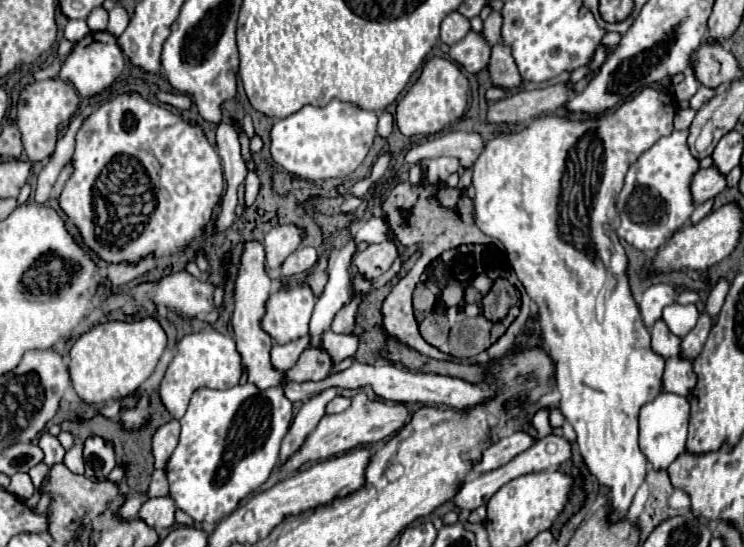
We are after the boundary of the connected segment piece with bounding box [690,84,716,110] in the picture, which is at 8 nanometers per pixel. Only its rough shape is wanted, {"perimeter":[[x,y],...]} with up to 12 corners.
{"perimeter":[[703,84],[690,100],[690,108],[698,110],[713,98],[716,91]]}

